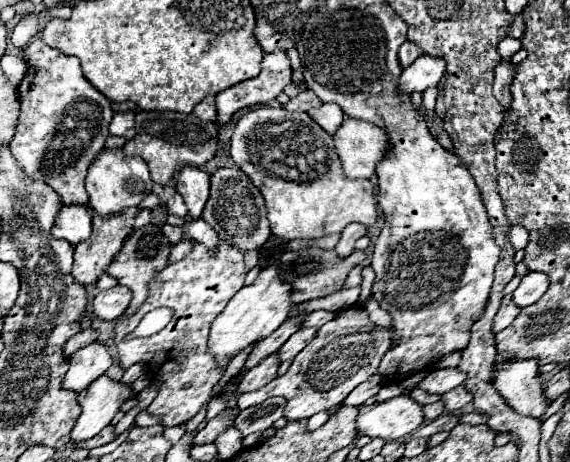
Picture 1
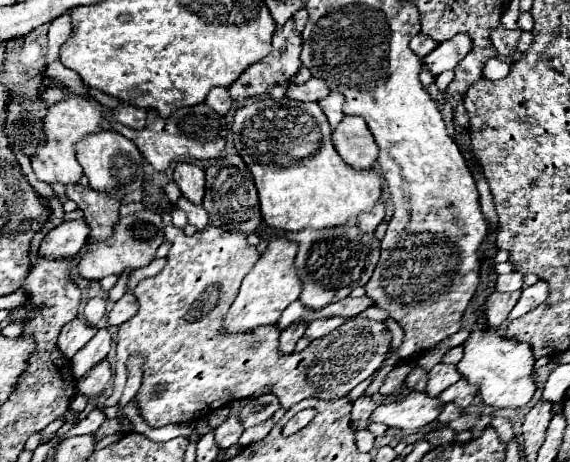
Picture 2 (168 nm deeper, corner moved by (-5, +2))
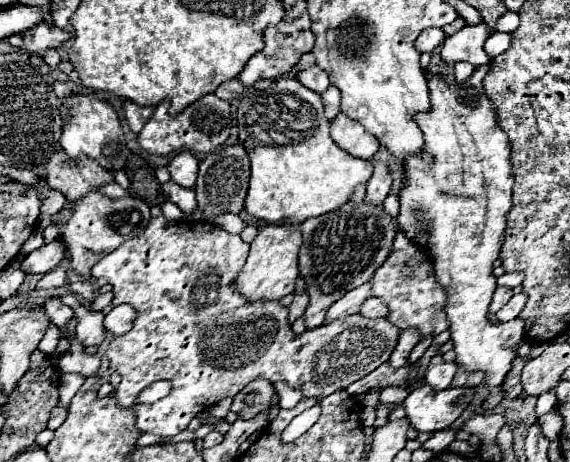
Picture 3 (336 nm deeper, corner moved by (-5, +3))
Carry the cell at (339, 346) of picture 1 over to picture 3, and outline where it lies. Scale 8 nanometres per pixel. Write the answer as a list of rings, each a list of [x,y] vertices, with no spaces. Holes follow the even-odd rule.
[[[158,216],[158,218],[152,218],[146,232],[138,238],[132,238],[128,242],[124,242],[122,246],[118,246],[114,252],[110,252],[106,258],[102,258],[94,268],[92,268],[92,276],[94,278],[106,278],[110,284],[114,284],[114,300],[112,304],[130,304],[134,306],[136,310],[136,320],[134,320],[134,326],[130,332],[122,334],[122,336],[116,336],[112,342],[110,342],[110,348],[108,348],[108,358],[110,358],[110,366],[112,370],[116,370],[120,376],[122,376],[122,382],[118,386],[118,394],[116,394],[116,404],[126,408],[126,410],[132,410],[136,414],[136,424],[138,424],[138,430],[140,432],[150,432],[150,434],[156,434],[156,436],[174,436],[182,430],[186,430],[186,426],[190,424],[190,420],[204,412],[206,408],[214,406],[216,402],[220,402],[222,398],[226,396],[236,396],[246,384],[250,384],[252,380],[258,380],[258,378],[264,378],[268,382],[286,382],[290,388],[294,390],[300,390],[304,396],[314,396],[316,400],[322,400],[326,396],[330,396],[332,392],[338,392],[338,390],[344,390],[348,388],[352,382],[364,378],[366,374],[370,374],[372,370],[376,370],[380,364],[384,364],[392,350],[396,348],[398,344],[398,336],[400,336],[400,330],[394,328],[394,324],[390,324],[386,318],[364,318],[360,314],[352,314],[344,320],[334,320],[332,324],[324,324],[322,328],[314,328],[314,330],[308,330],[306,334],[300,334],[296,336],[290,328],[290,324],[286,322],[286,316],[288,316],[288,308],[282,308],[278,302],[270,302],[270,304],[246,304],[248,300],[236,292],[232,288],[232,284],[236,282],[236,276],[238,272],[242,270],[244,262],[246,262],[246,256],[250,252],[250,244],[246,244],[238,234],[230,234],[222,228],[218,228],[216,224],[206,224],[206,222],[182,222],[182,224],[176,224],[176,222],[166,222],[164,216]],[[164,378],[170,378],[172,382],[172,392],[170,396],[154,402],[154,404],[136,404],[136,396],[142,388],[146,388],[146,384],[152,384],[156,380],[164,380]]]

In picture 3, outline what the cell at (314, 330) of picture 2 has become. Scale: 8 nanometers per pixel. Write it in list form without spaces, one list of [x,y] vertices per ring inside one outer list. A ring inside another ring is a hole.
[[[368,282],[362,284],[362,286],[358,286],[358,288],[354,288],[354,290],[350,290],[350,292],[346,292],[338,302],[332,304],[330,312],[326,314],[326,324],[328,322],[334,322],[338,318],[346,318],[350,314],[356,314],[360,310],[362,302],[366,298],[370,298],[370,296],[372,294],[370,294],[370,284]]]

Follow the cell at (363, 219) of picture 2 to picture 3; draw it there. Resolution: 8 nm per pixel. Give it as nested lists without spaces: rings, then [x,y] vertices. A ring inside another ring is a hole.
[[[374,162],[374,174],[366,184],[366,202],[368,204],[382,204],[386,200],[386,196],[390,194],[390,186],[392,186],[392,178],[388,172],[388,166],[384,162]]]

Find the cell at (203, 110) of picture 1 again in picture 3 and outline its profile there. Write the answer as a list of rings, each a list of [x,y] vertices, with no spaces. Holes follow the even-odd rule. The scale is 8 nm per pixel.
[[[234,78],[234,80],[228,80],[228,82],[224,82],[224,84],[220,84],[216,90],[214,90],[214,94],[218,96],[218,98],[222,98],[222,100],[234,100],[234,98],[238,98],[240,94],[244,92],[244,86]]]

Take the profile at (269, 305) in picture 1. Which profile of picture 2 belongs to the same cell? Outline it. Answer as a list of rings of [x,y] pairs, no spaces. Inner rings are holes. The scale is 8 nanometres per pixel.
[[[286,237],[272,239],[266,247],[266,251],[260,255],[260,259],[254,263],[250,273],[242,279],[240,293],[236,301],[232,303],[228,315],[224,317],[224,329],[226,333],[246,333],[260,325],[272,325],[278,321],[286,305],[296,301],[302,293],[302,283],[298,279],[294,257],[298,253],[298,243],[290,241]]]

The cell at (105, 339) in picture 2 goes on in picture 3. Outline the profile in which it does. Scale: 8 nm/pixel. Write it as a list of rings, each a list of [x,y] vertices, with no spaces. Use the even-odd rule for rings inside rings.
[[[66,293],[60,297],[64,305],[74,309],[76,320],[76,340],[82,346],[100,346],[106,338],[106,328],[104,328],[104,314],[102,312],[94,312],[84,308],[73,294]]]

